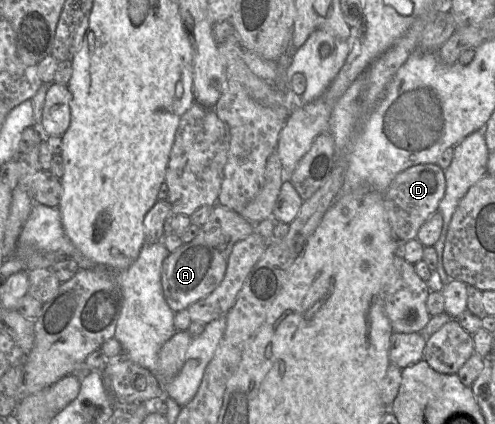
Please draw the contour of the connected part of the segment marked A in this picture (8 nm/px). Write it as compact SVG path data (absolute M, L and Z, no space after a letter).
M216 203L199 234L191 242L170 253L163 261L161 283L164 298L170 309L173 312L186 310L191 304L211 294L225 276L234 245L255 231L255 224L238 212Z

